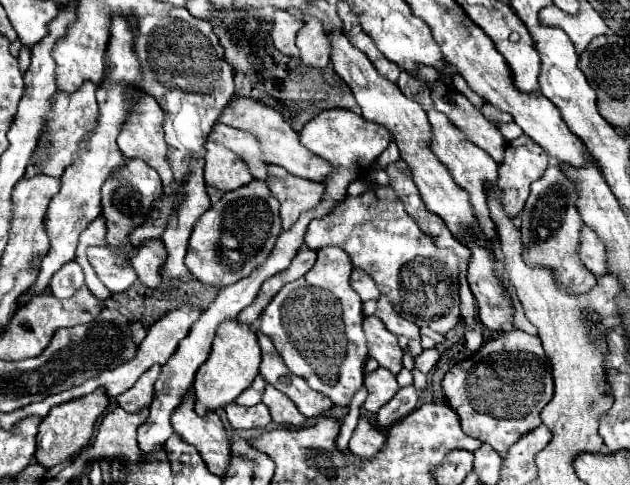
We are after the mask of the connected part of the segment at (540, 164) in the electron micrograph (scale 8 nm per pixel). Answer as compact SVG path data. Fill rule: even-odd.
M522 135L506 143L506 155L500 163L498 193L506 215L516 219L528 199L532 181L540 179L548 167L546 151L530 137Z

